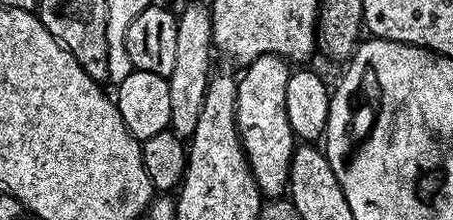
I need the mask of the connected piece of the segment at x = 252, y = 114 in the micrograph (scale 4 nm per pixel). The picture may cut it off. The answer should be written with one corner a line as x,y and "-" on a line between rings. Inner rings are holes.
263,54
255,62
244,65
242,76
237,80
237,127
241,130
241,139
245,145
245,155
253,168
253,177
257,189
265,198
281,198
286,195
289,186
289,171
293,161
295,137
291,122
287,122
287,82
291,75
290,61
275,54

